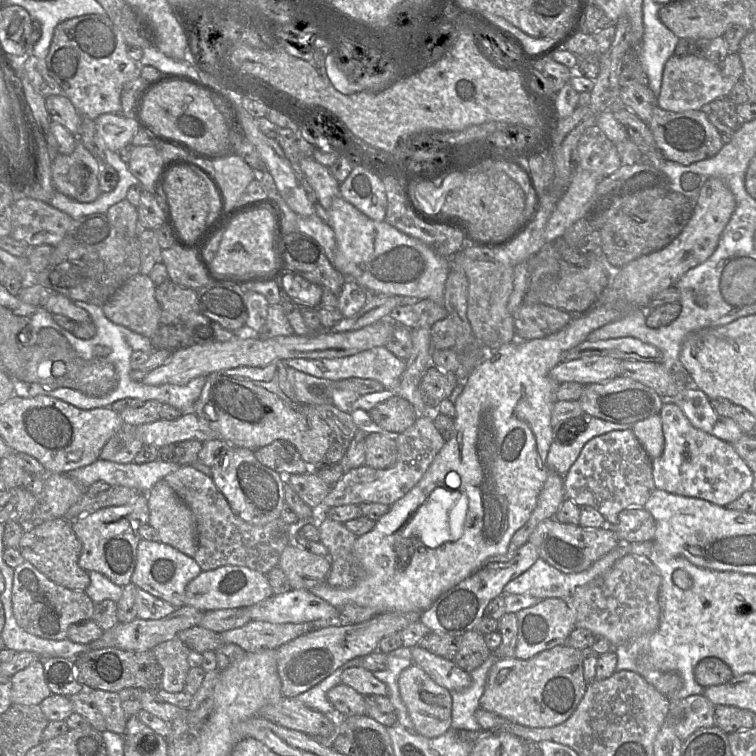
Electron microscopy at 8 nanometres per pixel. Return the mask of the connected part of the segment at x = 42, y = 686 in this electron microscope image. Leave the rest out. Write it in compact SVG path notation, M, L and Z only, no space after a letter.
M43 660L35 661L11 677L11 702L40 705L52 693L44 677Z

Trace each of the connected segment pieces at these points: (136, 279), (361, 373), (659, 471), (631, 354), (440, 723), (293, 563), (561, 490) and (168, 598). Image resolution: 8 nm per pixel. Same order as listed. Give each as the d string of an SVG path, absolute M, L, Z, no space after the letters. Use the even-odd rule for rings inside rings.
M138 273L129 278L102 306L113 323L151 339L161 326L161 309L155 296L156 285L148 275Z
M385 346L373 347L351 356L335 359L293 358L286 360L287 366L316 378L327 379L333 382L348 378L371 379L378 381L389 391L398 390L401 375L405 370L405 360L396 357Z
M671 400L664 402L659 414L664 449L660 457L652 459L652 475L657 489L727 506L753 488L755 475L732 444L694 427Z
M632 337L585 340L565 351L561 356L561 362L589 356L610 356L621 360L649 363L662 362L662 353L657 347Z
M412 664L404 669L399 675L398 686L400 696L407 707L414 728L419 734L427 738L435 738L451 728L451 692L438 685L422 668Z
M288 545L282 552L278 565L285 573L291 589L307 589L326 581L331 569L329 557Z
M549 471L534 510L526 523L512 536L507 552L488 558L485 564L510 560L516 550L528 541L529 536L541 521L554 517L565 498L564 477L554 471Z
M141 539L138 544L137 561L131 582L151 595L176 608L184 606L185 589L188 583L201 573L194 558L187 556L171 545Z

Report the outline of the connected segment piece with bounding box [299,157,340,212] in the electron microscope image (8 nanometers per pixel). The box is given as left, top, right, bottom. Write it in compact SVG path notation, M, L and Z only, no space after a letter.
M312 157L301 159L299 171L314 188L319 205L326 212L333 199L339 195L340 183L332 175L329 167L318 163Z

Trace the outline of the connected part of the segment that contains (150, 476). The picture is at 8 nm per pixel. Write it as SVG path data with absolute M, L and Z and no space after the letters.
M98 459L93 463L67 473L84 488L102 481L110 486L125 486L147 494L160 480L178 470L176 463L157 459L153 462L120 464Z

